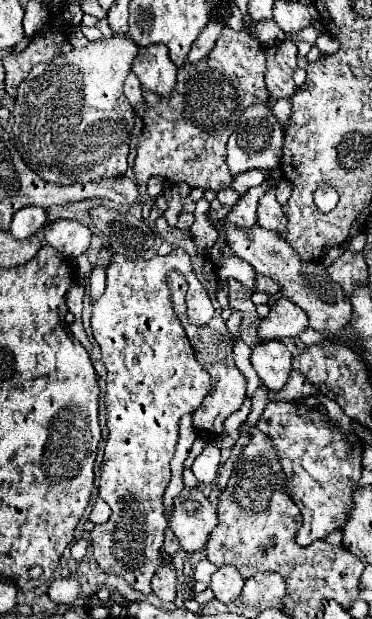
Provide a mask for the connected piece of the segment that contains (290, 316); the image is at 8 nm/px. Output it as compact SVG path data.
M283 297L271 307L269 317L265 317L259 323L259 341L297 337L307 327L309 327L307 313L293 301Z

